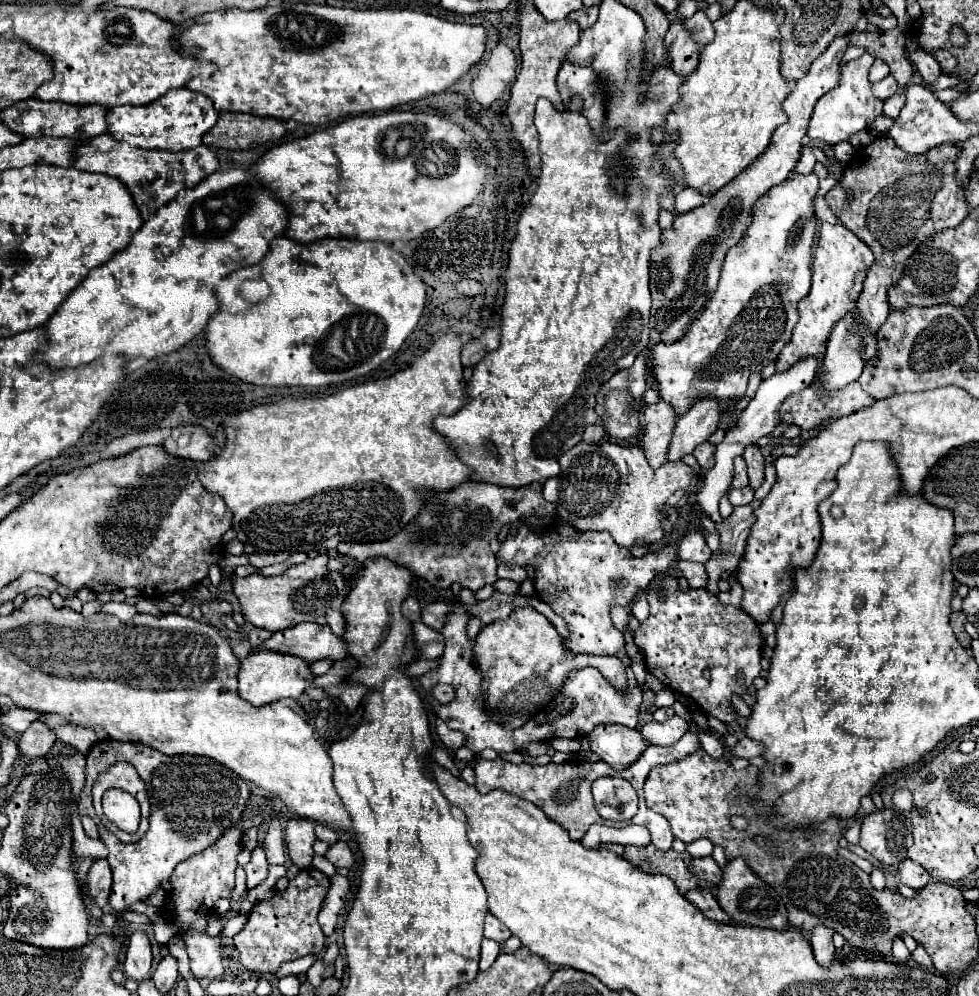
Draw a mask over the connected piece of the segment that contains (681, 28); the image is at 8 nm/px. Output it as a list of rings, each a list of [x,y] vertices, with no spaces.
[[[675,19],[665,39],[667,39],[667,51],[671,55],[671,67],[685,77],[693,73],[699,63],[701,45],[691,37],[691,31],[685,27],[685,19]]]

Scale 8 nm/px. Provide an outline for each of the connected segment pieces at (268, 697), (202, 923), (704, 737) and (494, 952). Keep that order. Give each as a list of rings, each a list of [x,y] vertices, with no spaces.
[[[253,651],[241,661],[239,669],[239,695],[255,707],[267,705],[271,701],[279,701],[283,697],[299,699],[299,695],[313,685],[313,673],[307,667],[309,663],[301,657],[275,653],[275,651]]]
[[[239,825],[227,829],[217,843],[207,847],[207,851],[201,851],[199,855],[179,863],[169,877],[169,883],[173,887],[171,897],[167,899],[165,911],[173,917],[175,925],[179,927],[179,935],[183,935],[187,951],[189,951],[189,961],[191,961],[191,971],[195,977],[203,979],[219,979],[223,977],[223,965],[221,965],[221,943],[220,936],[207,937],[205,927],[207,927],[207,911],[213,911],[213,905],[217,899],[231,899],[231,893],[235,889],[235,869],[237,869],[237,853],[241,851],[241,831]]]
[[[701,733],[699,741],[701,741],[701,749],[707,751],[711,757],[723,757],[723,745],[721,745],[721,741],[715,735]]]
[[[483,939],[479,969],[481,969],[481,971],[487,971],[487,969],[495,963],[497,955],[499,955],[499,943],[497,943],[497,941],[491,941],[491,939]]]

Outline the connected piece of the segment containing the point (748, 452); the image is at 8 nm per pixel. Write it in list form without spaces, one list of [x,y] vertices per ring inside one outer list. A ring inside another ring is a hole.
[[[755,443],[747,445],[743,459],[747,461],[747,467],[749,467],[749,485],[753,489],[757,489],[763,483],[763,469],[765,469],[765,459],[763,459],[761,447]]]

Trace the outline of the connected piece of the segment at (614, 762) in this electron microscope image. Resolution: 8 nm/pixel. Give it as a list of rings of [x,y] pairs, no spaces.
[[[599,725],[595,727],[595,731],[591,731],[589,739],[591,751],[617,771],[631,767],[639,759],[639,755],[651,745],[637,729],[619,725]]]

